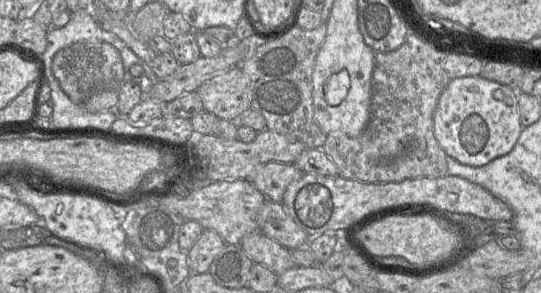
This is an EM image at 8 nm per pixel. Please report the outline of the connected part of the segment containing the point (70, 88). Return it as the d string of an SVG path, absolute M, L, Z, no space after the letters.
M77 42L67 46L55 54L51 67L61 89L77 105L83 105L96 92L118 89L124 82L120 53L115 47L104 42Z

